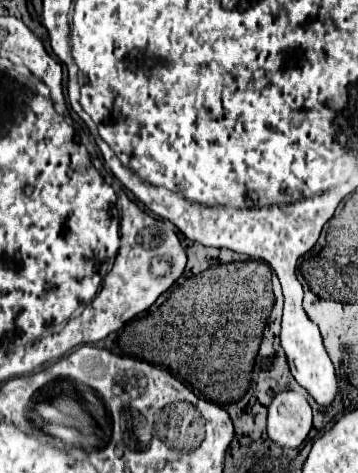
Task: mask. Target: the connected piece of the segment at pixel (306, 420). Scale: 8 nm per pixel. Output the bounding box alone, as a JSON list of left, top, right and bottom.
[267,392,311,448]

